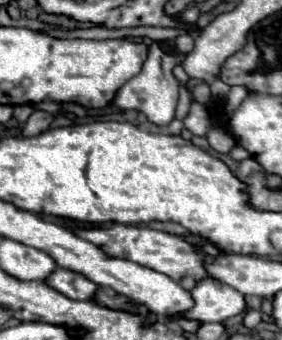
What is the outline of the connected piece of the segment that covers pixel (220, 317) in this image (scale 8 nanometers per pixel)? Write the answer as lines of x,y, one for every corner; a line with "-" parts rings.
211,277
197,281
197,285
189,289
189,293
195,305
189,311
183,311
175,317
161,317
161,321
169,323
183,317
199,323
213,323
213,321
225,321
229,317
235,317
247,309
247,303
239,291

